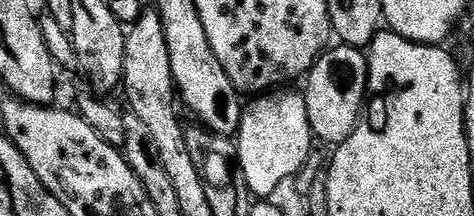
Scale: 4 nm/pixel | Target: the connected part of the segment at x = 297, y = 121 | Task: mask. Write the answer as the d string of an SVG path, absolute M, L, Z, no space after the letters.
M270 91L258 95L246 110L241 110L236 130L236 165L240 176L249 192L258 199L270 199L279 192L277 190L289 177L294 177L306 165L310 157L310 141L312 134L305 109L305 99L301 92L282 93L286 91Z

